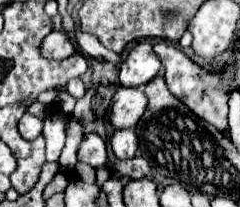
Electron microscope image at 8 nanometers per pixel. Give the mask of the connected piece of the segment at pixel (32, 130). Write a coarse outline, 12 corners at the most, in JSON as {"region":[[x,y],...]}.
{"region":[[24,114],[18,128],[26,140],[42,134],[44,118]]}

